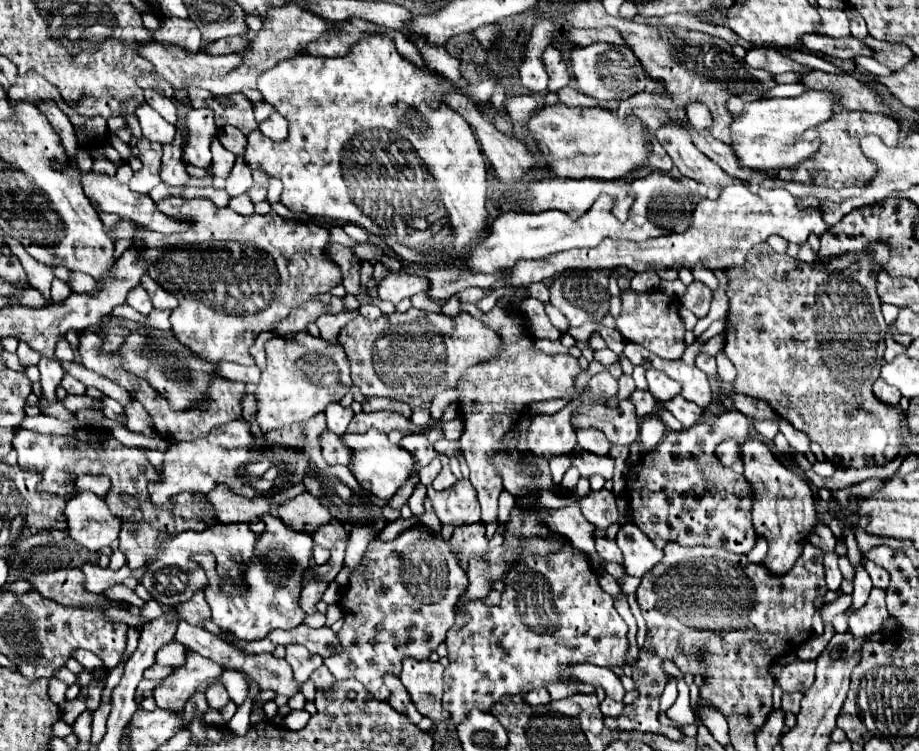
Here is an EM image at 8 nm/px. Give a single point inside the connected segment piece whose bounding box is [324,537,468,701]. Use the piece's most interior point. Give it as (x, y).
(394, 610)

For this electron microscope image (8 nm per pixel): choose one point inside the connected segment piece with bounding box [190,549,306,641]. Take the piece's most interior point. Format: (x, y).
(266, 599)

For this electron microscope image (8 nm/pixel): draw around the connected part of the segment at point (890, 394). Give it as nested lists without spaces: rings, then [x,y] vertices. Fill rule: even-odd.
[[[878,379],[874,383],[874,393],[880,401],[884,401],[886,405],[892,405],[892,407],[898,407],[902,395],[900,391],[896,391],[896,387],[890,387],[888,383],[884,383],[884,379]]]

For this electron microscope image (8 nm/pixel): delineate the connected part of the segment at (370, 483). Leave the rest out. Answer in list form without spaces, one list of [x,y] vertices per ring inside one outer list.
[[[370,429],[368,433],[360,433],[360,435],[346,431],[342,435],[342,441],[352,451],[352,463],[350,463],[352,475],[366,491],[370,491],[380,499],[392,497],[406,483],[406,479],[410,477],[410,469],[416,463],[416,459],[408,451],[392,445],[388,437],[376,429]]]

